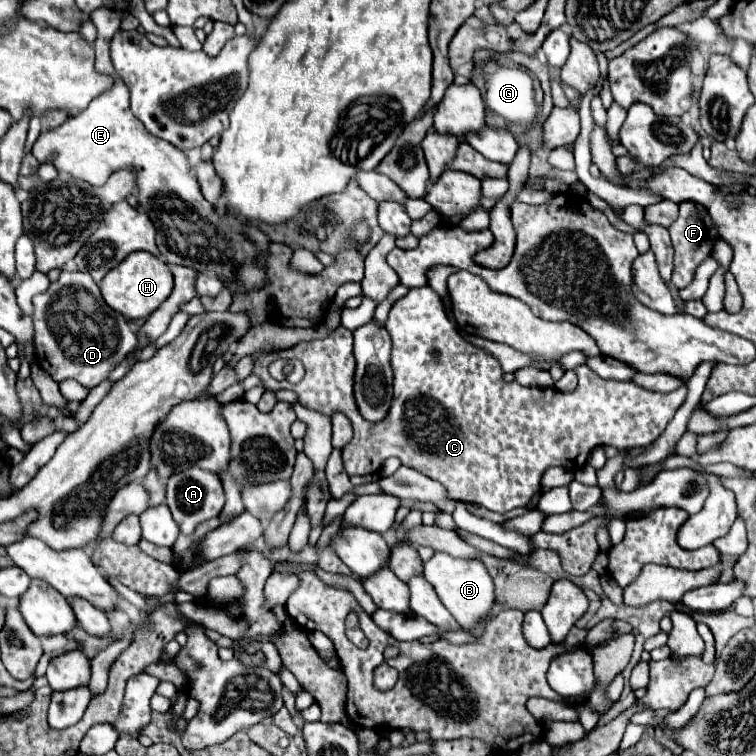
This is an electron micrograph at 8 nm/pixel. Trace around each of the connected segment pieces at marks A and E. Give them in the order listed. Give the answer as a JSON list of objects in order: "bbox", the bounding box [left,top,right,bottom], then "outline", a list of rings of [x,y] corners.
[{"bbox":[166,467,224,535],"outline":[[[188,467],[176,475],[172,475],[168,479],[168,491],[166,491],[166,499],[168,499],[168,507],[172,511],[174,521],[178,523],[180,531],[184,535],[192,535],[194,529],[212,517],[218,517],[218,513],[224,507],[224,491],[222,491],[222,483],[218,479],[216,473],[198,469],[198,467]]]},{"bbox":[32,7,268,287],"outline":[[[102,7],[96,9],[94,13],[90,13],[92,23],[96,25],[96,41],[94,41],[94,49],[96,49],[96,69],[100,73],[108,73],[114,77],[116,85],[108,91],[104,91],[102,95],[98,95],[94,101],[90,101],[90,105],[78,113],[76,117],[68,117],[60,127],[42,131],[38,141],[32,147],[32,155],[40,161],[40,163],[52,163],[60,175],[64,177],[74,177],[74,179],[82,179],[88,181],[92,185],[102,185],[110,173],[118,171],[118,169],[136,169],[138,171],[138,193],[140,193],[140,207],[146,209],[146,213],[150,215],[152,223],[158,229],[158,247],[160,253],[166,257],[168,263],[184,263],[188,267],[200,269],[200,271],[216,271],[216,275],[220,279],[234,279],[236,273],[238,279],[248,287],[262,287],[264,283],[264,273],[260,269],[254,267],[254,257],[262,251],[268,249],[268,237],[262,235],[258,229],[254,229],[252,225],[242,225],[238,219],[234,219],[232,215],[218,215],[214,211],[214,207],[202,197],[200,187],[196,177],[192,177],[190,173],[190,165],[188,165],[188,157],[184,151],[176,149],[174,145],[170,145],[164,139],[154,137],[150,131],[146,131],[146,127],[130,113],[130,101],[128,101],[128,89],[122,83],[122,79],[114,73],[112,61],[110,61],[110,39],[114,37],[116,31],[120,31],[120,17],[114,9],[110,7]]]}]

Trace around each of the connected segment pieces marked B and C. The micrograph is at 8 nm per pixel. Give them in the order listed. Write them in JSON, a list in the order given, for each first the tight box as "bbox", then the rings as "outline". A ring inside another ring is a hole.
[{"bbox":[424,551,494,633],"outline":[[[438,551],[430,561],[424,563],[424,577],[432,583],[444,607],[458,619],[458,623],[466,631],[472,633],[490,617],[490,611],[494,607],[494,581],[480,561],[462,561]]]},{"bbox":[254,287,688,513],"outline":[[[430,287],[410,289],[406,297],[402,297],[400,301],[394,303],[394,307],[390,309],[390,315],[388,315],[388,333],[390,333],[390,337],[392,337],[394,397],[392,397],[392,411],[388,413],[388,417],[386,417],[384,421],[380,421],[380,423],[376,423],[376,425],[364,421],[362,415],[356,411],[356,401],[353,393],[356,369],[356,359],[353,353],[353,333],[348,329],[344,329],[344,327],[336,327],[336,329],[332,331],[332,335],[326,337],[326,339],[302,341],[302,343],[298,343],[298,345],[294,345],[294,347],[290,347],[290,349],[284,349],[284,351],[270,351],[270,353],[266,353],[266,355],[258,355],[258,357],[256,357],[256,363],[254,363],[254,373],[256,373],[256,375],[264,381],[264,385],[266,385],[268,389],[272,389],[272,391],[276,391],[276,389],[292,389],[294,393],[298,393],[298,403],[300,403],[302,407],[306,407],[306,409],[318,411],[318,413],[322,413],[322,415],[326,415],[326,417],[332,417],[334,413],[344,413],[344,415],[350,419],[350,423],[352,423],[352,427],[354,427],[354,437],[352,437],[352,441],[346,443],[344,449],[342,449],[344,471],[346,471],[350,477],[352,477],[352,475],[376,475],[376,473],[380,471],[382,461],[386,461],[388,457],[398,457],[398,459],[402,461],[402,465],[412,467],[412,469],[424,473],[426,477],[430,477],[430,479],[434,479],[434,481],[440,481],[440,483],[446,487],[446,491],[448,491],[448,495],[450,495],[452,499],[478,503],[478,505],[482,505],[482,507],[486,507],[486,509],[490,509],[490,511],[496,511],[496,513],[508,513],[508,511],[512,511],[512,509],[516,509],[516,507],[526,507],[526,505],[534,499],[534,495],[542,493],[542,473],[544,473],[548,467],[556,467],[556,465],[558,465],[558,467],[564,467],[564,469],[568,469],[568,471],[576,471],[576,467],[584,467],[584,465],[586,465],[590,451],[592,451],[594,447],[598,447],[598,445],[612,445],[612,447],[616,447],[616,449],[620,449],[620,451],[622,451],[622,449],[628,449],[628,447],[650,445],[652,441],[656,441],[656,439],[662,435],[662,431],[666,429],[666,425],[670,423],[670,419],[674,417],[676,409],[682,405],[682,401],[686,399],[686,393],[688,393],[686,385],[682,385],[682,387],[678,387],[676,391],[670,391],[670,393],[654,393],[654,391],[648,391],[648,389],[636,385],[634,381],[602,379],[602,377],[598,377],[588,365],[578,365],[578,367],[576,367],[578,387],[576,387],[576,391],[564,393],[564,395],[558,395],[556,389],[528,389],[528,391],[526,391],[526,387],[522,387],[522,385],[518,385],[518,383],[504,383],[504,381],[502,381],[502,367],[498,365],[498,361],[496,361],[490,353],[486,353],[486,351],[482,351],[482,349],[478,349],[478,347],[474,347],[474,345],[468,343],[465,337],[463,337],[464,335],[457,330],[456,325],[446,317],[440,297],[438,297],[438,295],[434,293],[434,289],[430,289]],[[436,351],[440,351],[440,361],[434,361],[434,353],[436,353]],[[276,359],[298,359],[298,361],[302,361],[302,365],[306,367],[306,379],[302,379],[302,381],[296,383],[296,385],[292,385],[292,383],[282,383],[282,381],[272,379],[270,373],[268,373],[268,365],[270,365],[272,361],[276,361]]]}]

